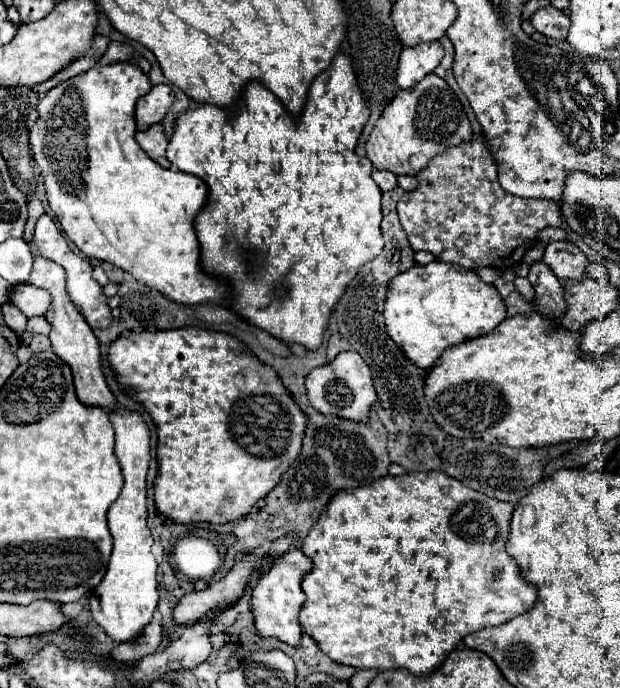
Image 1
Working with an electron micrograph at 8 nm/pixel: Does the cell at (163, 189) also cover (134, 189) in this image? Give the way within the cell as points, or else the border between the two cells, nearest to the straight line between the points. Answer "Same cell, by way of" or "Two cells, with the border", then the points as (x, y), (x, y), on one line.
Same cell, by way of (163, 188)

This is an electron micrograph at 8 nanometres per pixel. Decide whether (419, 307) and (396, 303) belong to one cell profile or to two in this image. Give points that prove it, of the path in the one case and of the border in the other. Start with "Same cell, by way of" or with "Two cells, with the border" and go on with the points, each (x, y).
Same cell, by way of (407, 303)

